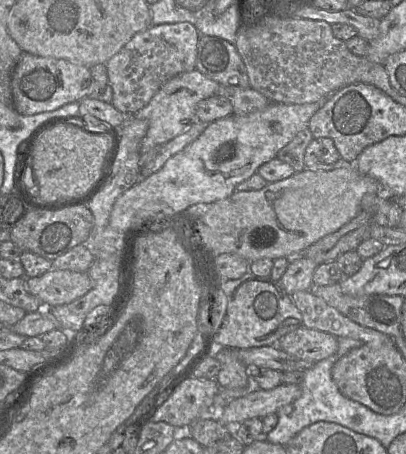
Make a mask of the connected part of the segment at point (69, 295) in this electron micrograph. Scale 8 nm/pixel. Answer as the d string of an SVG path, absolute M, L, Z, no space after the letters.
M50 269L46 273L26 279L27 291L39 298L45 308L68 304L92 289L87 272Z

